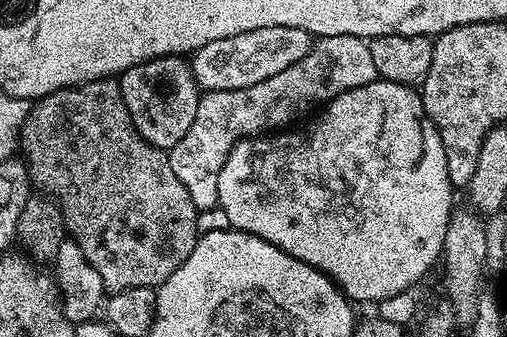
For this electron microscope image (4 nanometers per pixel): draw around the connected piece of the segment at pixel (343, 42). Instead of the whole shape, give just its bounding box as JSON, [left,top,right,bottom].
[167,34,377,211]

